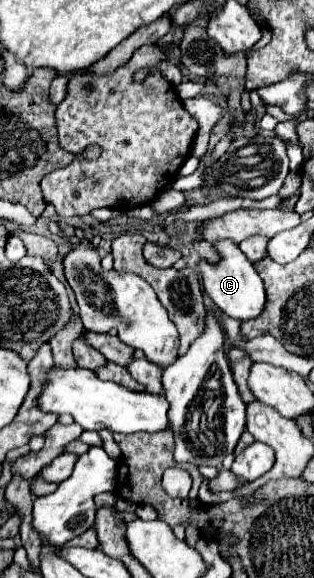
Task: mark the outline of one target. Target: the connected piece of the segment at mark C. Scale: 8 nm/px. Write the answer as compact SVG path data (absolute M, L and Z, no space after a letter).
M220 240L218 244L212 244L212 246L220 254L220 260L216 264L208 260L200 260L196 266L202 276L202 286L206 296L232 318L238 318L238 320L256 318L264 310L264 302L266 302L262 278L254 270L252 262L242 254L242 250L232 240Z

